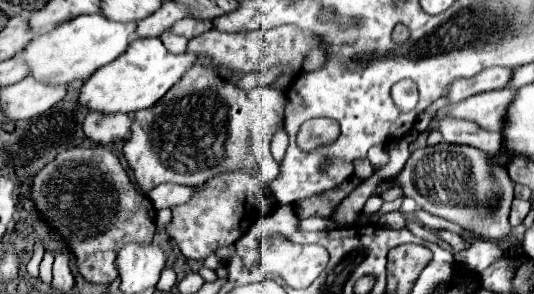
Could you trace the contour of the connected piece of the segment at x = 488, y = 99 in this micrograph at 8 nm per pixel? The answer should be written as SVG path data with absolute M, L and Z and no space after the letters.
M502 88L492 92L474 94L458 104L452 104L452 108L438 110L438 116L452 116L452 118L464 118L476 122L484 130L500 132L504 128L504 120L508 114L508 104L516 96L516 88Z

